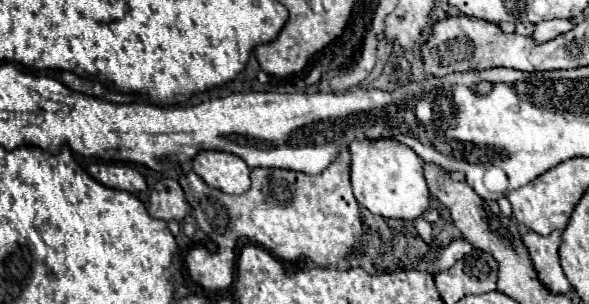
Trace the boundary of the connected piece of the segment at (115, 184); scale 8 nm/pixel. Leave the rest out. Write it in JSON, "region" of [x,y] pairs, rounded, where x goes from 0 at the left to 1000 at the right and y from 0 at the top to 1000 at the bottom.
{"region":[[[160,536],[149,556],[149,576],[166,602],[187,622],[207,622],[217,635],[248,628],[244,582],[221,543],[190,543],[190,536]]]}

